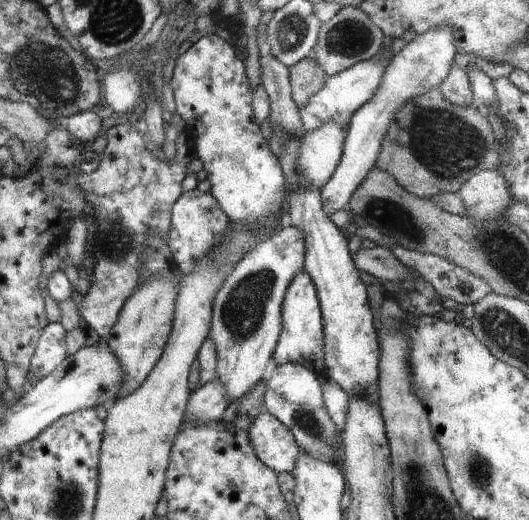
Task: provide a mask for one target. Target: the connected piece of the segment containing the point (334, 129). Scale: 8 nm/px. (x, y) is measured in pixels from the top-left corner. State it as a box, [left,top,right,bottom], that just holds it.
[297,122,346,189]

